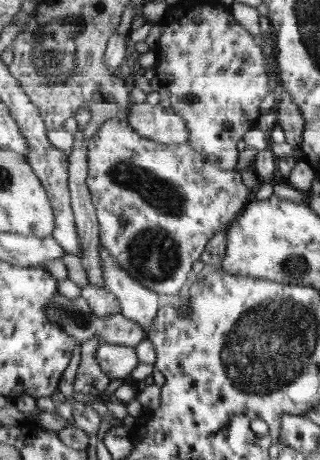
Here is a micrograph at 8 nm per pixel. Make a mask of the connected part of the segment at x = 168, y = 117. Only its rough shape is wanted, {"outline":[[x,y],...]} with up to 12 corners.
{"outline":[[133,103],[126,120],[160,144],[190,140],[172,105]]}

